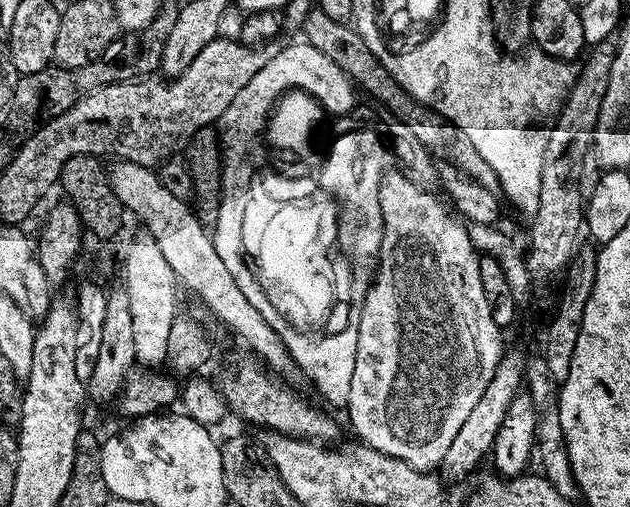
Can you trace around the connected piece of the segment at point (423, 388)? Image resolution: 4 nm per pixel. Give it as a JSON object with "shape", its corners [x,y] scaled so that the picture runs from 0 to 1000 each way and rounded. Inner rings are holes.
{"shape":[[[617,337],[603,357],[600,398],[605,402],[605,438],[610,444],[605,495],[597,519],[595,546],[579,586],[579,602],[575,606],[573,635],[568,637],[562,750],[556,753],[556,787],[549,801],[552,830],[576,876],[594,882],[625,905],[638,905],[651,921],[668,929],[690,927],[690,917],[697,919],[703,911],[708,890],[714,890],[714,874],[721,874],[721,858],[733,850],[733,834],[740,834],[746,811],[752,811],[759,787],[765,787],[771,763],[778,763],[778,748],[784,748],[784,732],[803,688],[798,669],[794,667],[797,645],[784,637],[784,621],[771,590],[771,574],[765,574],[762,507],[749,485],[741,450],[732,430],[721,424],[719,414],[703,394],[698,398],[692,385],[684,373],[671,373],[659,365],[638,337]]]}

